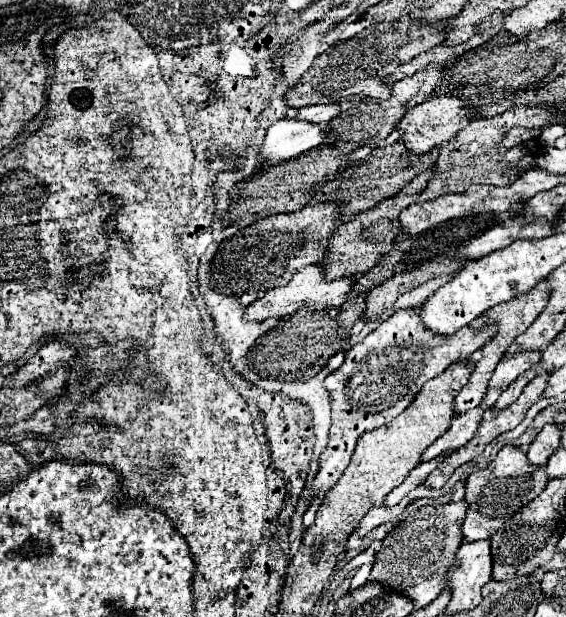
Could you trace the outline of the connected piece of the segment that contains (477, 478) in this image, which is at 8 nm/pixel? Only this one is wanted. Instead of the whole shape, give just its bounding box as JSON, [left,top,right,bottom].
[461,444,549,542]

